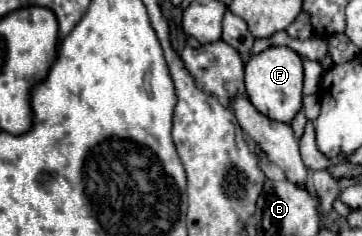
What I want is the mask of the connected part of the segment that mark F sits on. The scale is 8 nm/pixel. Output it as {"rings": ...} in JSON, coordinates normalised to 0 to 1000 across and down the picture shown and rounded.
{"rings":[[[743,199],[710,233],[693,233],[677,267],[677,394],[699,453],[776,521],[804,521],[831,462],[837,419],[837,267],[831,242],[798,199]]]}

